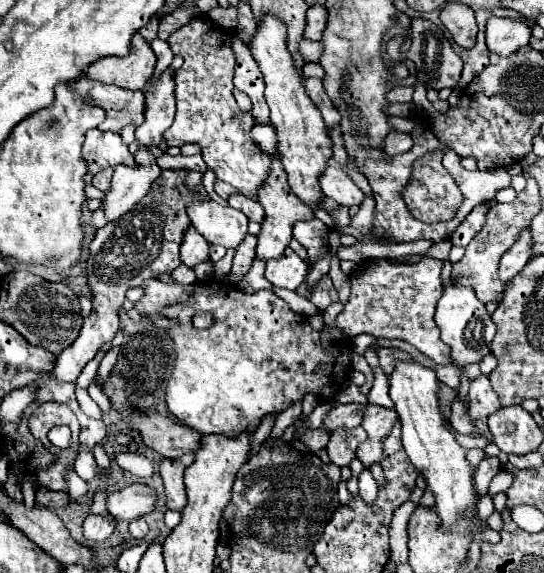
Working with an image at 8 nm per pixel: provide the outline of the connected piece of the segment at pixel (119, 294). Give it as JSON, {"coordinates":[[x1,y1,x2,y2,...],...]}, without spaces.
{"coordinates":[[184,169,162,171,162,179,152,185,150,193,138,201,132,211,96,231,96,237,90,243,90,257,86,261,88,283,94,293,92,313,88,319,84,319,78,339,56,357,50,379,60,383,74,383,84,365,96,357,98,349,106,341,114,339,120,327,116,313,124,303,124,293,130,287,138,287,146,279,160,273,170,273,180,265,180,243,184,231,190,225,186,205,192,195,184,185,184,175]]}

